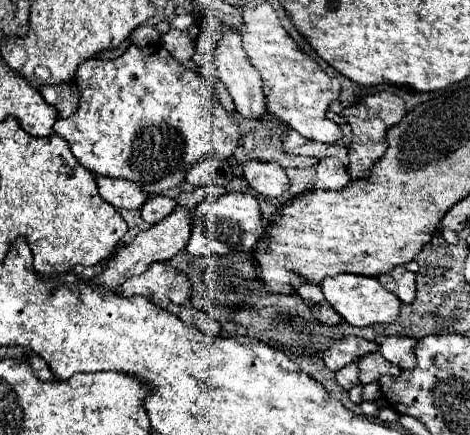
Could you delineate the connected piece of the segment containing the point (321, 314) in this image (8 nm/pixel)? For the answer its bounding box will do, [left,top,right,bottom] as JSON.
[311,305,343,325]

